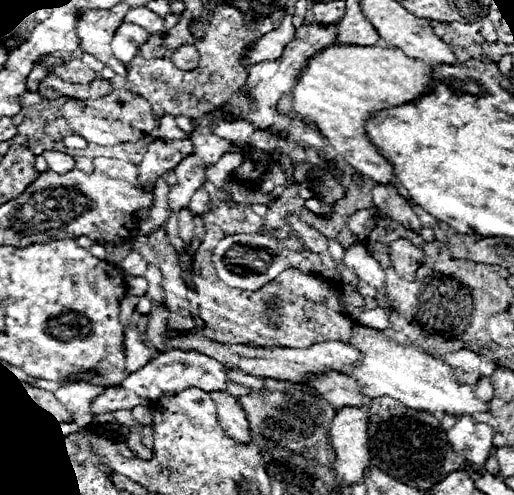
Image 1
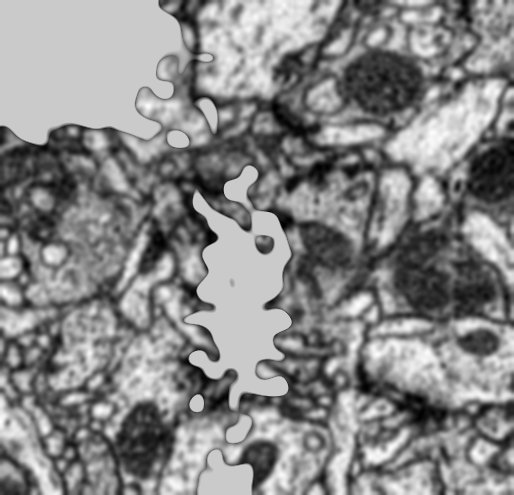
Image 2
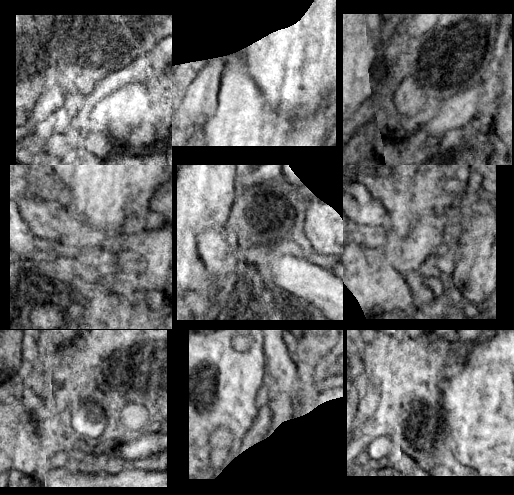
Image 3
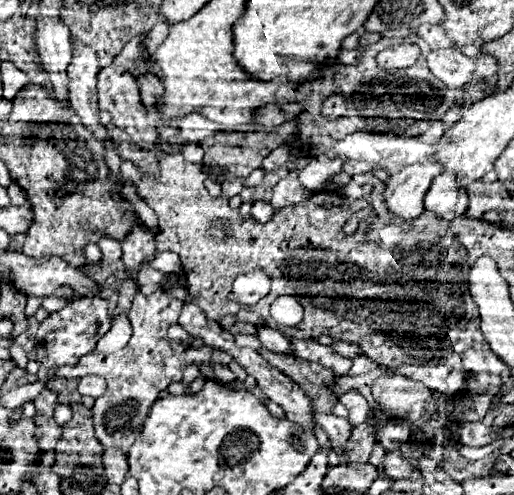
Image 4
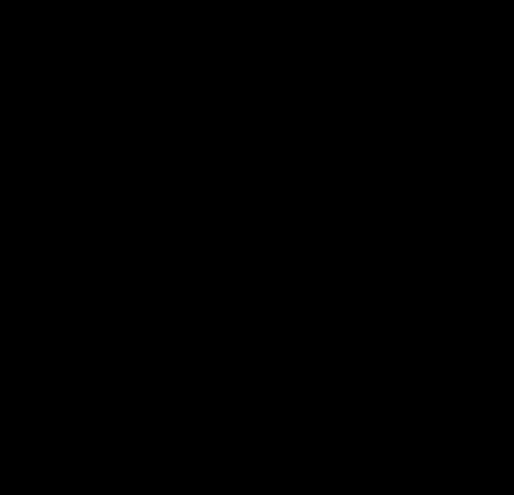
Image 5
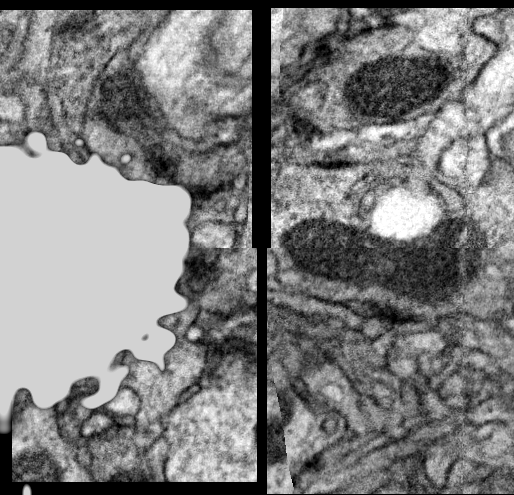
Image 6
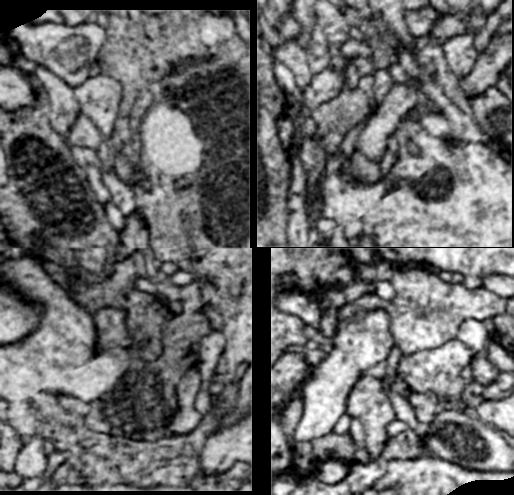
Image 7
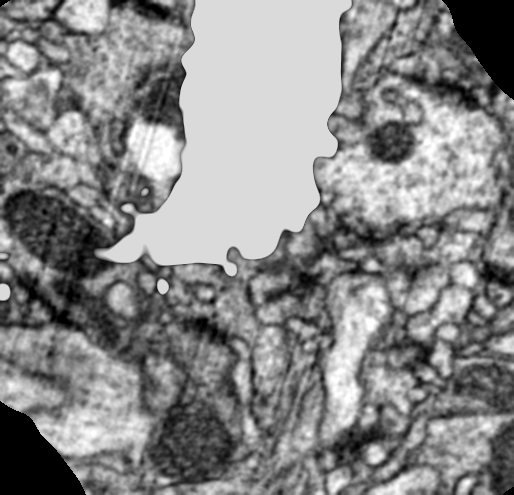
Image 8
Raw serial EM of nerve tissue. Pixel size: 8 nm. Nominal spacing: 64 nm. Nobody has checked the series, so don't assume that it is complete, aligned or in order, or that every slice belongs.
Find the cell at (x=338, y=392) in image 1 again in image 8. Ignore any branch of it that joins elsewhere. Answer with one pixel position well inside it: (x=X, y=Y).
(x=71, y=133)

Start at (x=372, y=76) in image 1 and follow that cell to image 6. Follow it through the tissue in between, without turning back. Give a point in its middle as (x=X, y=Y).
(x=178, y=68)

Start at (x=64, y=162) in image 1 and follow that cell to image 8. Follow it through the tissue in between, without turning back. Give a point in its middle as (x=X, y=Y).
(x=464, y=271)

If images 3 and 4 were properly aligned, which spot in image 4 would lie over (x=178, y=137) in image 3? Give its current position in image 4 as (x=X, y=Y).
(x=136, y=25)

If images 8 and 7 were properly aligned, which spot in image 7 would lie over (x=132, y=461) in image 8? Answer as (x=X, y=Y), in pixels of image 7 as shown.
(x=80, y=399)

